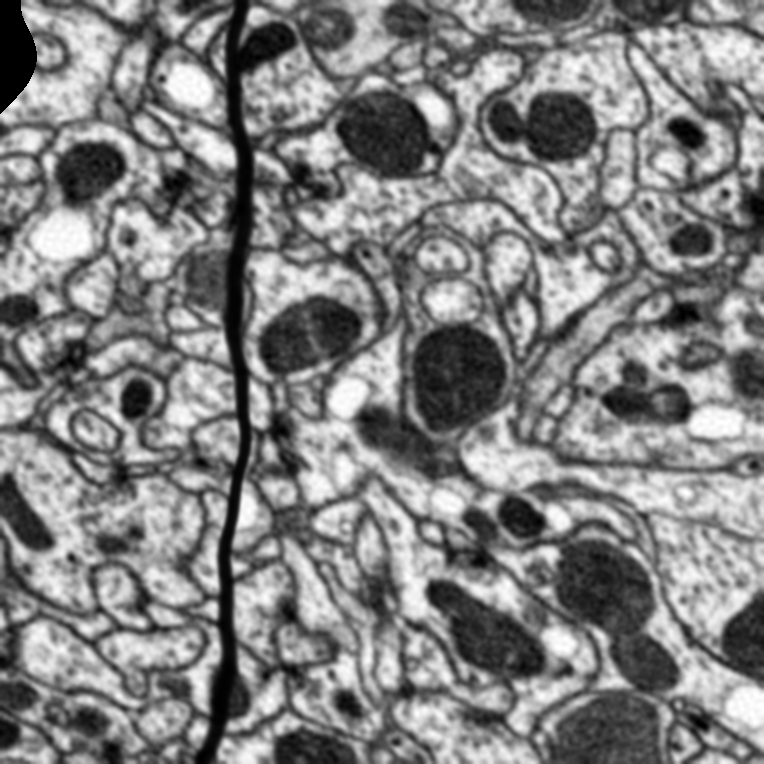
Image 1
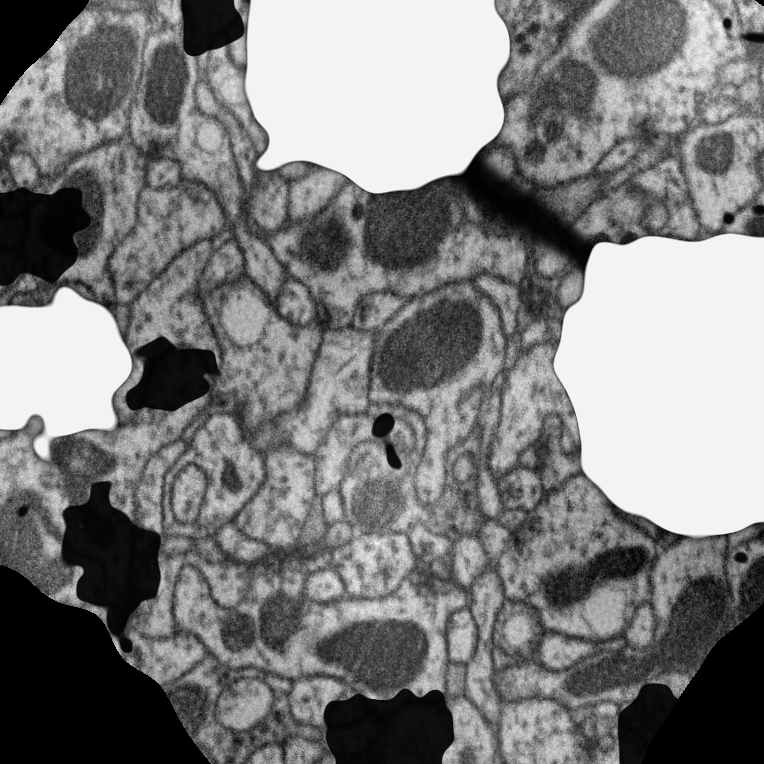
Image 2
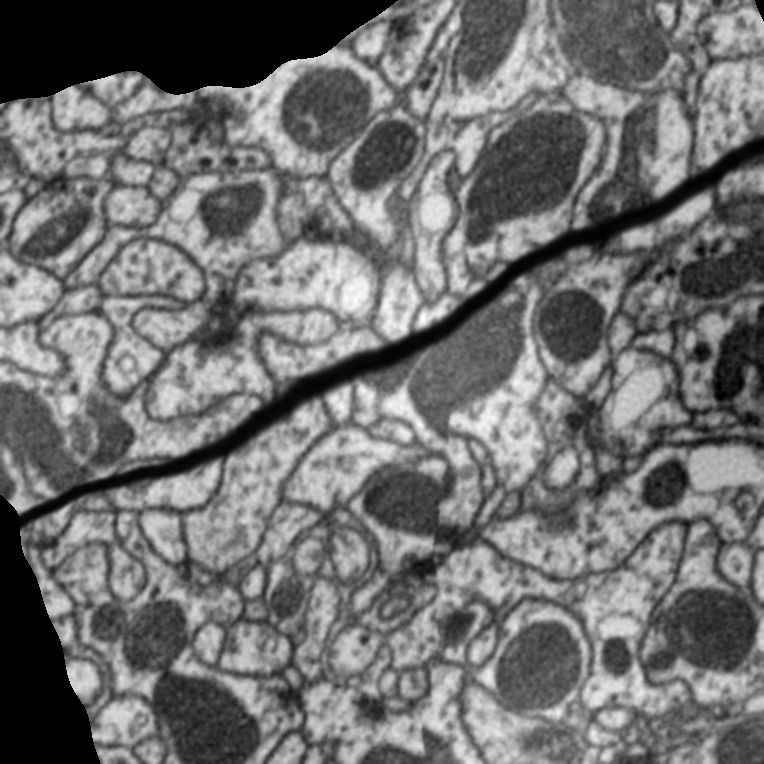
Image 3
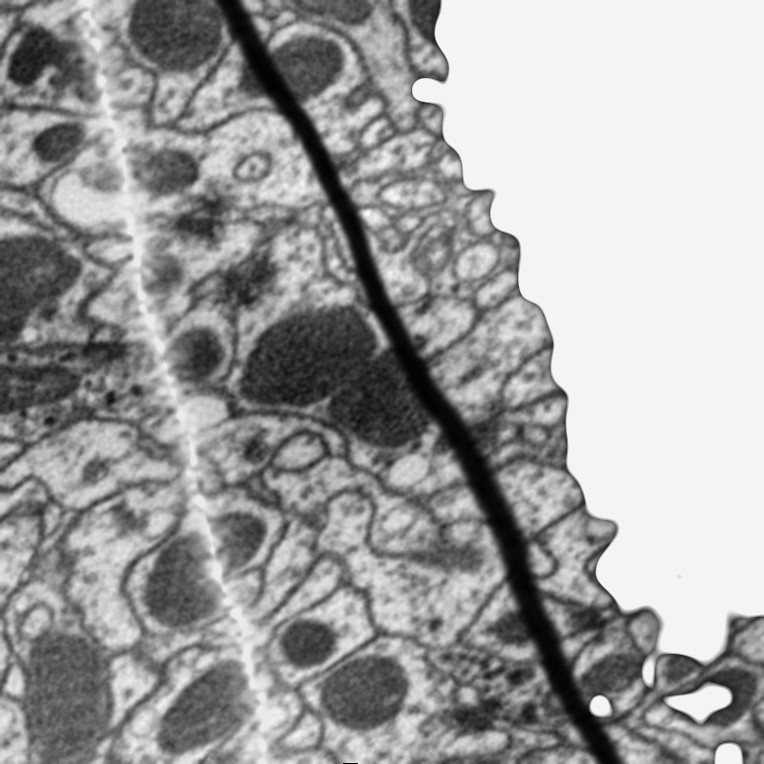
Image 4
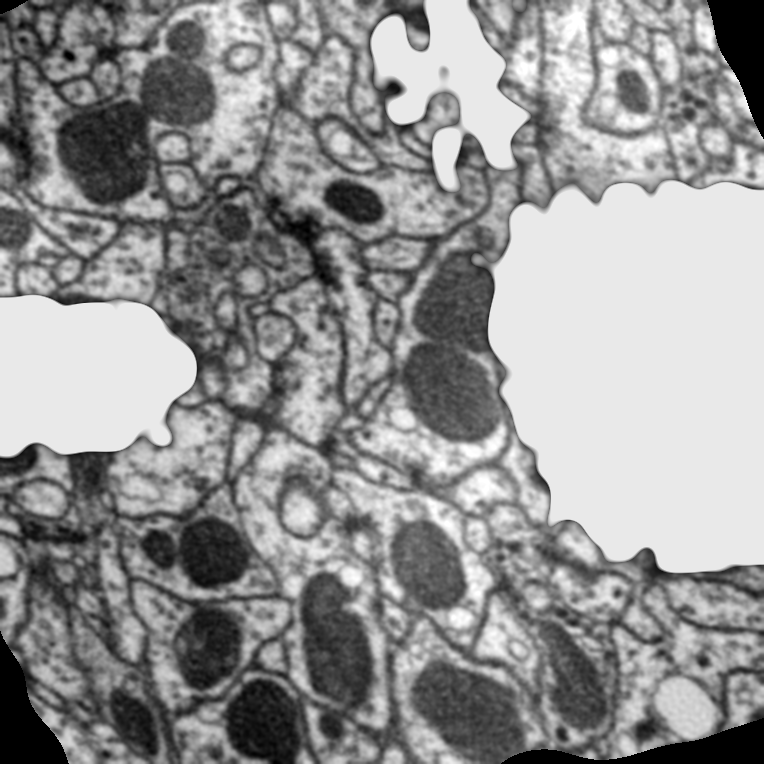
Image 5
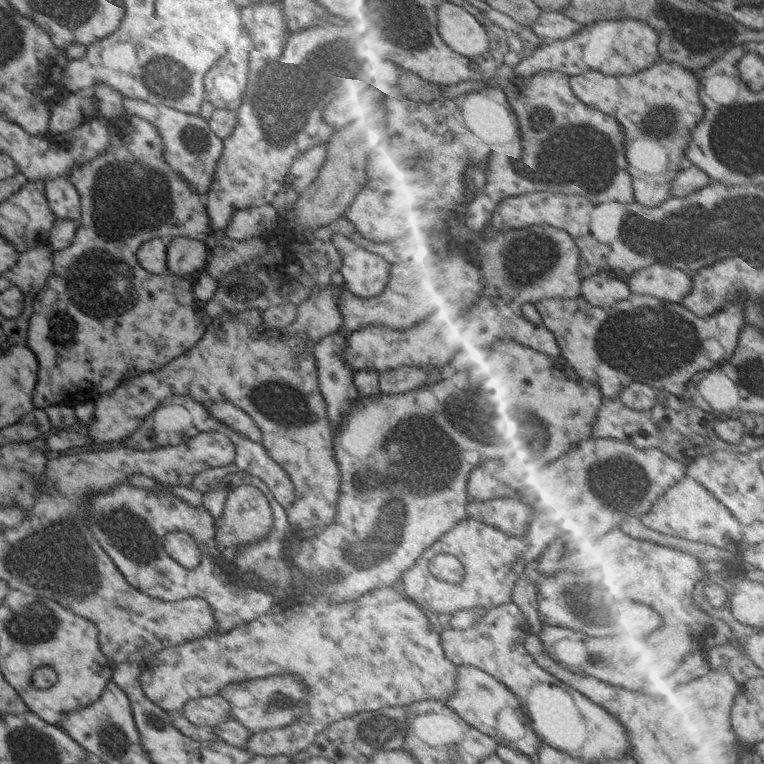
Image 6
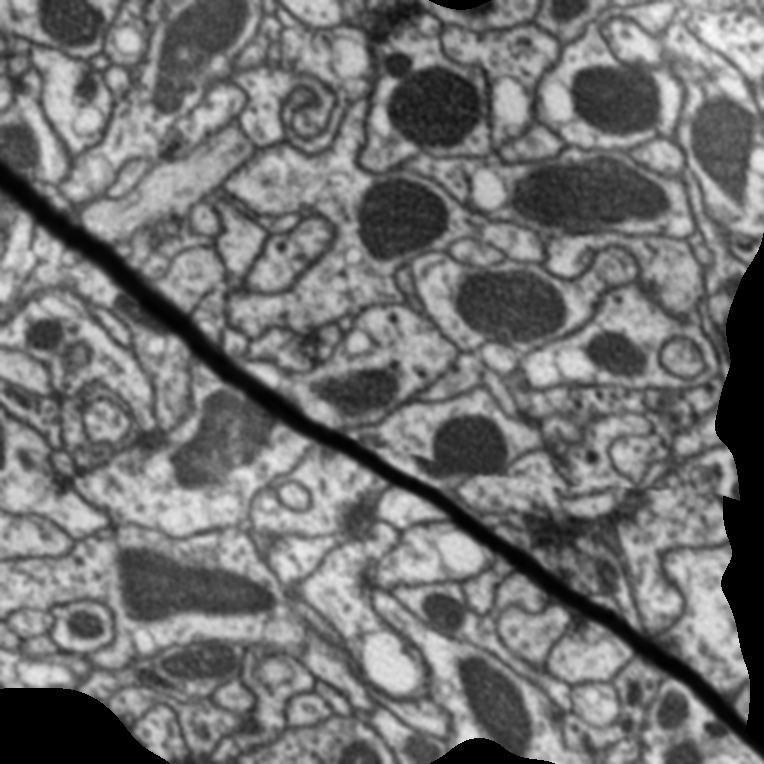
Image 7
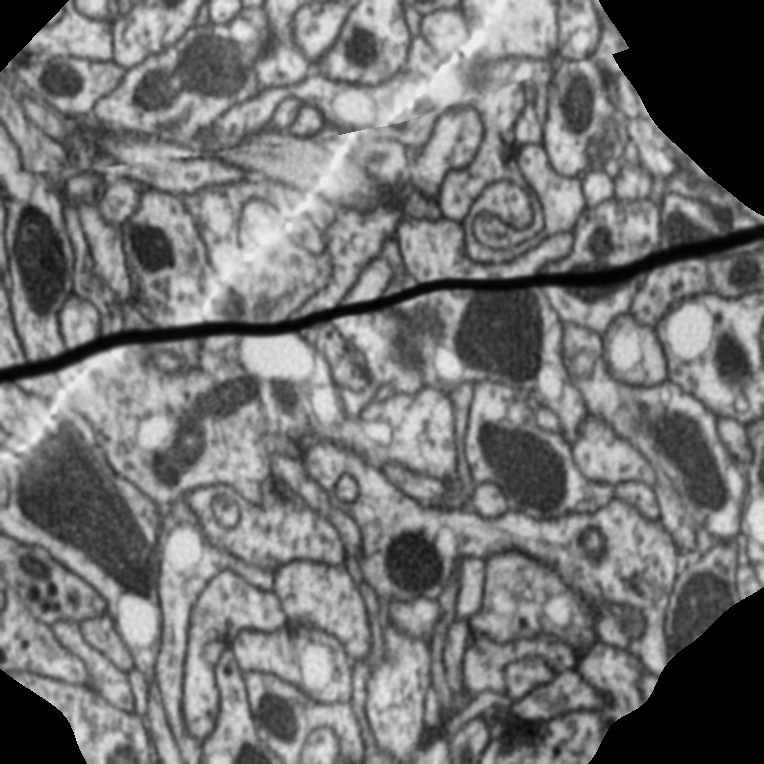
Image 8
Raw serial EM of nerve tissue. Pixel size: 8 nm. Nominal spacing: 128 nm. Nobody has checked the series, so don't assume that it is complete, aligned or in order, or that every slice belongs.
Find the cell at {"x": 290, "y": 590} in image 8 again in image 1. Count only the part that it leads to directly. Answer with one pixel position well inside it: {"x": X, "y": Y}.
{"x": 606, "y": 586}

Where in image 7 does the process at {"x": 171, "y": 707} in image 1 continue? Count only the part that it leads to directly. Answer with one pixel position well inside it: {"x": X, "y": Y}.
{"x": 29, "y": 623}

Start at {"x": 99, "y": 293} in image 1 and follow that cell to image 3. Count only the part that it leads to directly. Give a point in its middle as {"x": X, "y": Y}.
{"x": 206, "y": 645}

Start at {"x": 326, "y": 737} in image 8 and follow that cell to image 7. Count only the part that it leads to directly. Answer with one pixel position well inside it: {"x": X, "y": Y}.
{"x": 530, "y": 635}

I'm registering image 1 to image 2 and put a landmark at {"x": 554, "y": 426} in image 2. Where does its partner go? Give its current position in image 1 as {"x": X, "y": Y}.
{"x": 330, "y": 187}

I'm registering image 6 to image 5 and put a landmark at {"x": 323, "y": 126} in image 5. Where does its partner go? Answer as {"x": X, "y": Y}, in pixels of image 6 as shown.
{"x": 195, "y": 407}

